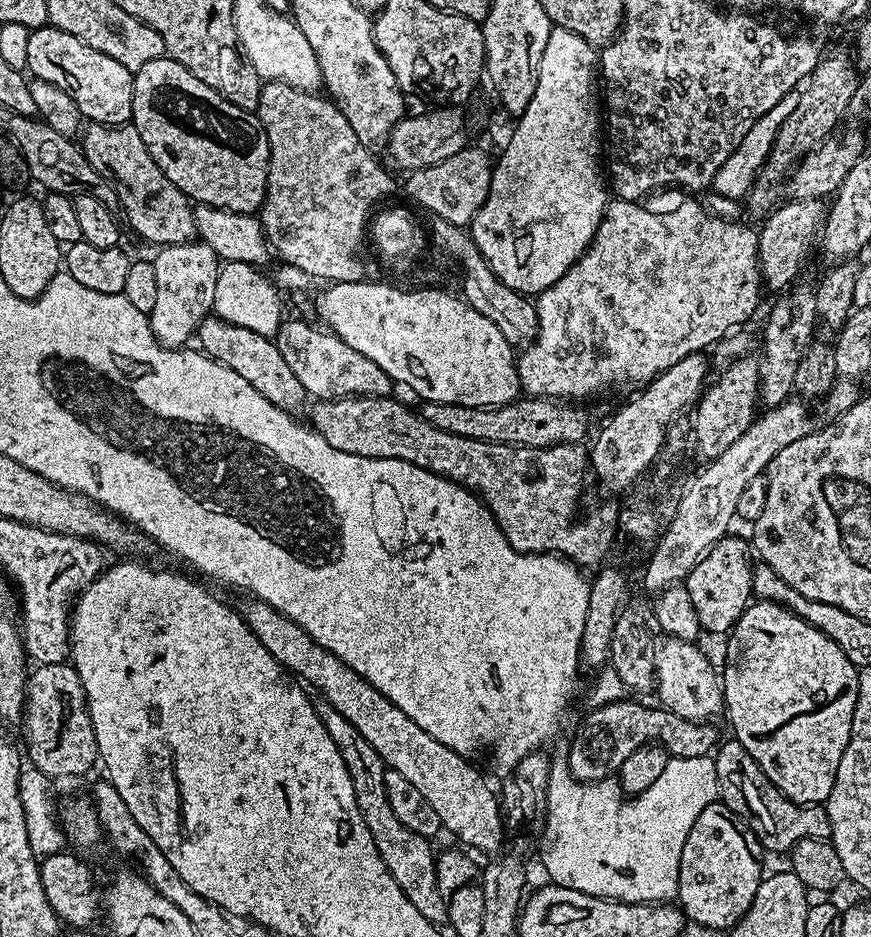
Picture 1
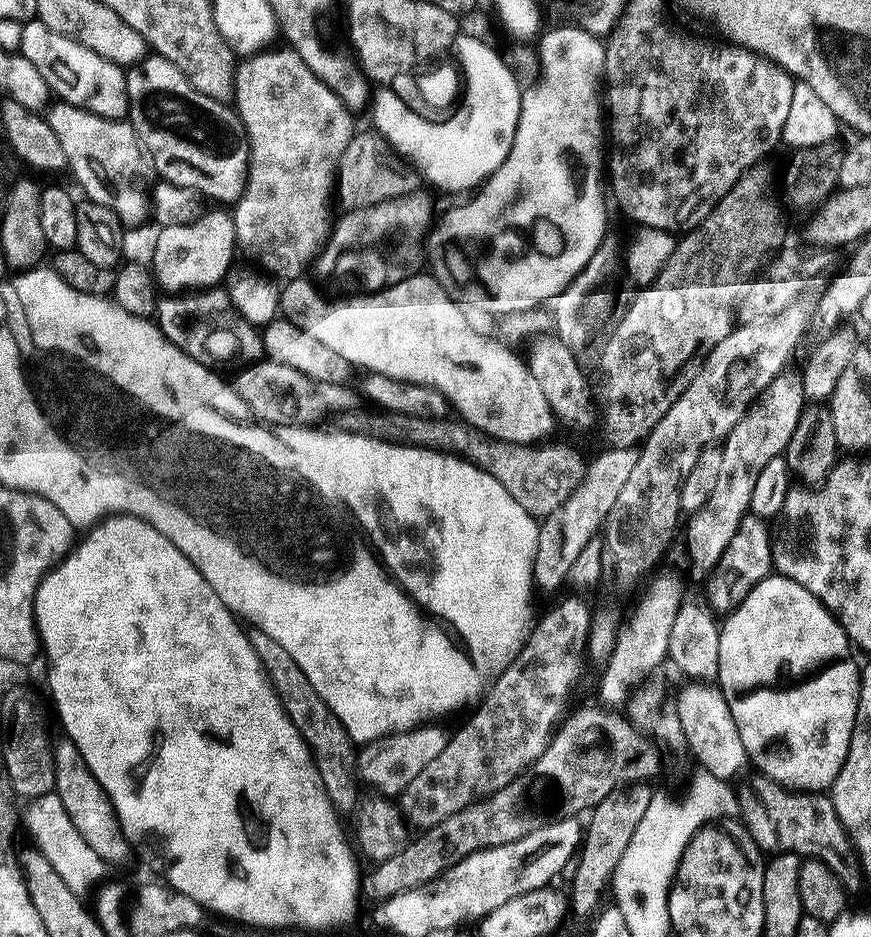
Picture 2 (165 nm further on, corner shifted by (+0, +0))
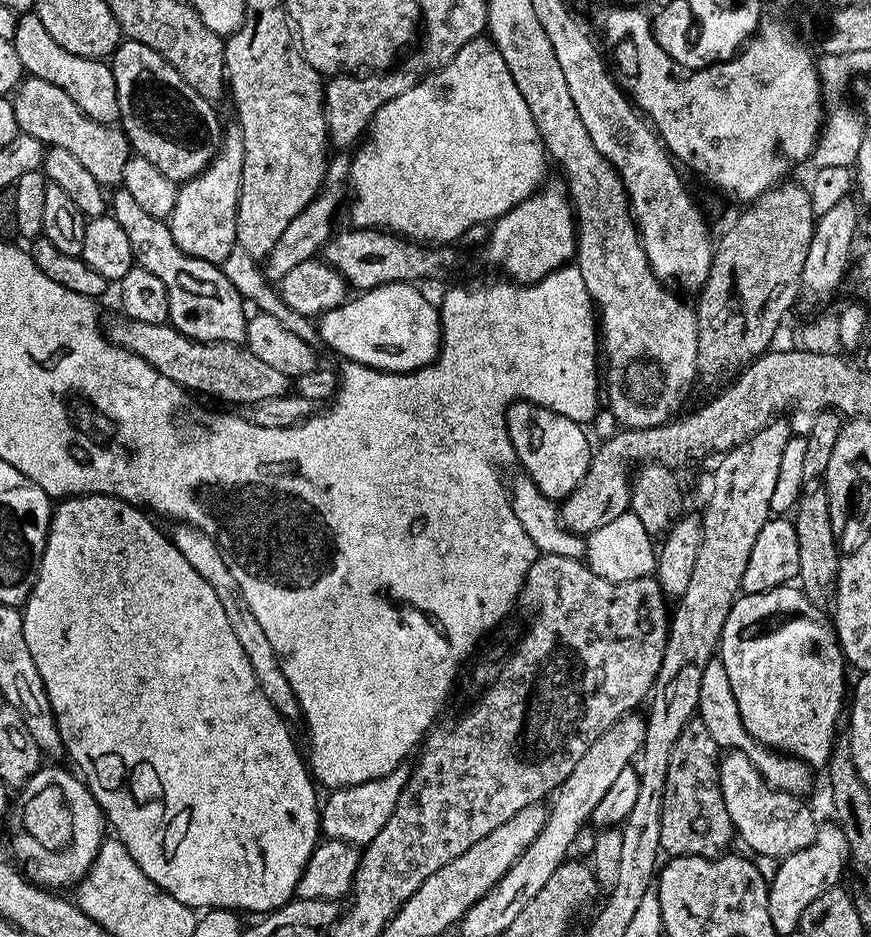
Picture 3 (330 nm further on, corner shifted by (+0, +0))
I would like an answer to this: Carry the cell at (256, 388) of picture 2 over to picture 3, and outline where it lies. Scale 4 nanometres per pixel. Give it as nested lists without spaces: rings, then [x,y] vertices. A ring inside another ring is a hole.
[[[120,318],[110,336],[119,347],[128,349],[134,356],[141,356],[155,372],[170,378],[179,388],[187,388],[192,394],[201,392],[228,404],[253,406],[290,392],[290,378],[282,374],[282,370],[266,366],[266,362],[261,362],[243,343],[209,344],[190,339],[168,322],[147,324],[127,318]]]

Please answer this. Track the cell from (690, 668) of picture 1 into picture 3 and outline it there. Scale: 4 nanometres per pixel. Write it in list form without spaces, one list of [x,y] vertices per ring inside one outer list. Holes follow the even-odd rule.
[[[729,751],[721,759],[720,785],[726,810],[730,810],[735,835],[739,839],[741,836],[745,846],[757,852],[757,857],[783,858],[811,846],[816,841],[818,819],[816,820],[815,814],[800,805],[799,795],[769,788],[754,762],[746,758],[746,754]]]

